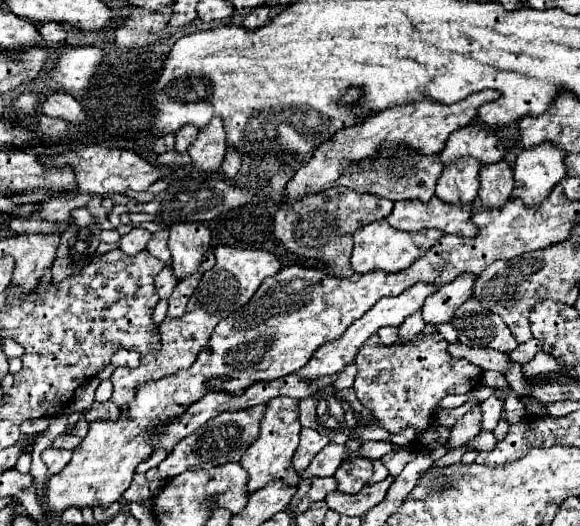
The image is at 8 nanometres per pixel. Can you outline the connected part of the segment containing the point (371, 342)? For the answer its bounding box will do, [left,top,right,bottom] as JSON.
[353,334,481,434]

